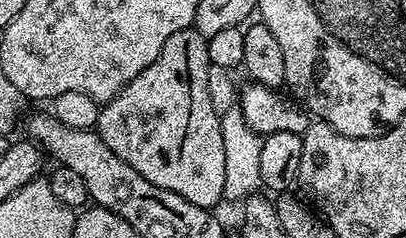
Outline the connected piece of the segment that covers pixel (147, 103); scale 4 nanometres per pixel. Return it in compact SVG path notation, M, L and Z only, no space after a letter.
M194 27L169 35L165 47L161 47L161 55L157 55L157 59L137 75L137 79L100 108L97 132L117 159L125 159L125 163L129 163L137 175L149 179L149 183L165 187L165 191L173 191L197 207L214 210L215 204L224 200L225 139L221 139L221 115L213 111L205 84L210 65L207 38Z

